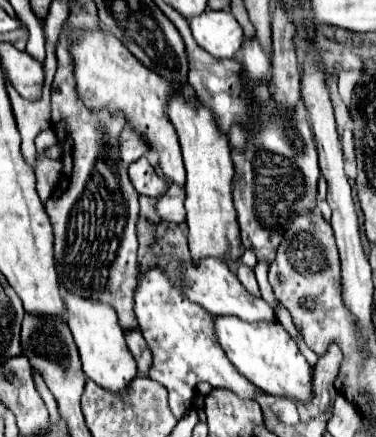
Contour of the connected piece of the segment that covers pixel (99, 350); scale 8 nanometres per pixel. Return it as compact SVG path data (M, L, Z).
M73 293L65 295L65 303L67 303L67 313L65 313L67 325L79 347L85 377L95 381L105 391L123 397L127 393L131 381L137 377L137 365L125 343L123 329L119 327L119 321L117 321L117 313L105 303L87 301Z

